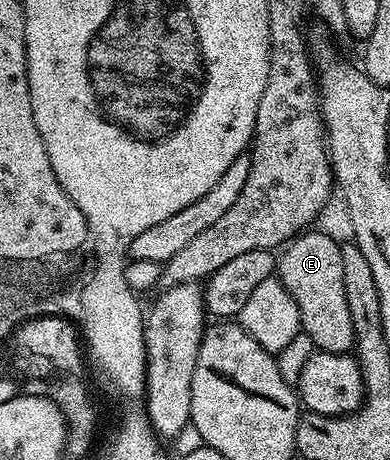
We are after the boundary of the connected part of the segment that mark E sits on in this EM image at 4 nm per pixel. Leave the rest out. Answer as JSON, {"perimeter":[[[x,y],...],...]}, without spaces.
{"perimeter":[[[314,232],[299,233],[277,254],[276,276],[288,287],[288,295],[296,299],[301,332],[309,335],[314,346],[323,353],[350,353],[354,347],[354,332],[352,315],[348,315],[348,299],[344,299],[342,245],[326,233]]]}

